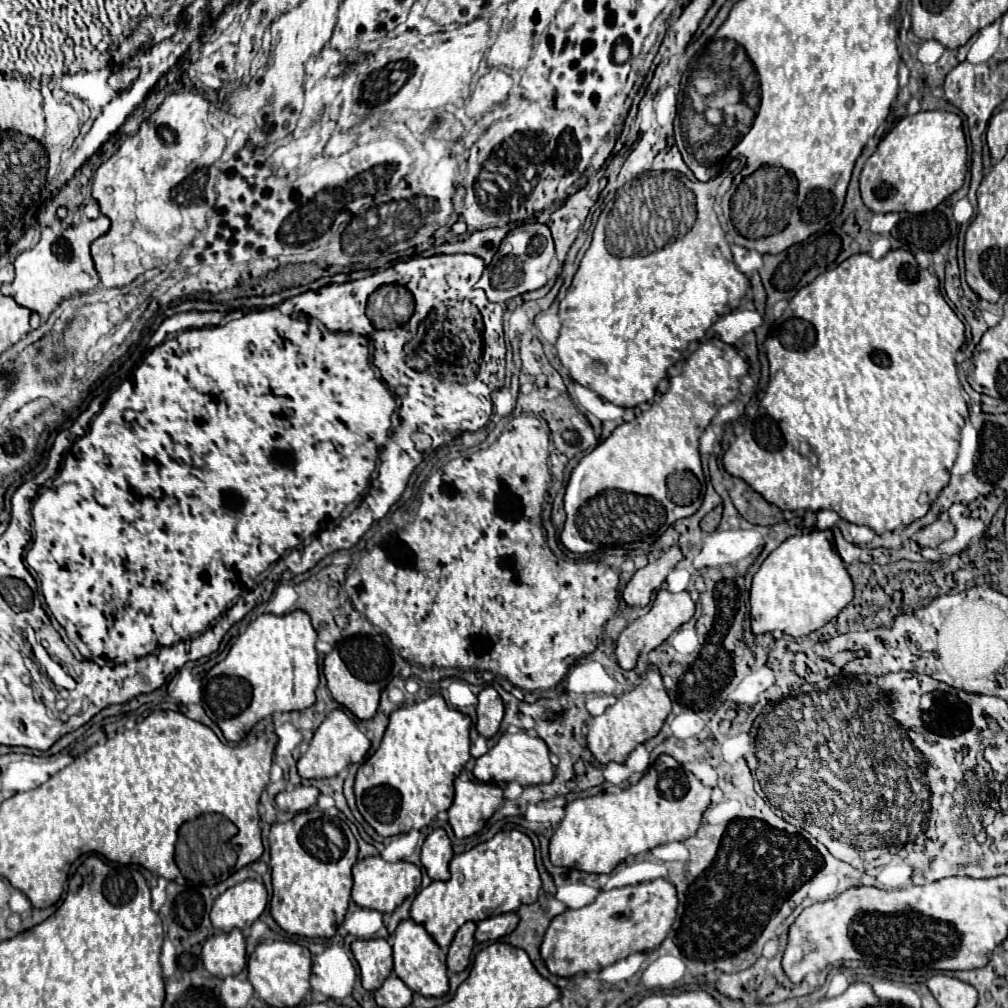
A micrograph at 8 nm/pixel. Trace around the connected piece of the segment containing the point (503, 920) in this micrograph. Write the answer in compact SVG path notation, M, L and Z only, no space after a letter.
M502 913L502 915L480 921L476 935L482 941L498 941L498 939L506 937L508 933L512 933L516 929L518 921L520 921L518 913Z

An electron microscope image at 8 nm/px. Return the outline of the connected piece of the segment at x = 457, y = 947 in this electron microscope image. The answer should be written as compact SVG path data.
M468 921L458 929L448 949L448 969L450 971L464 971L468 967L472 947L474 947L474 931L476 931L474 921Z

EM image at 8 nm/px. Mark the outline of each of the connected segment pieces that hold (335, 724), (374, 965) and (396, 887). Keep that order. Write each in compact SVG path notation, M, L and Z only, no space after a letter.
M334 709L316 729L308 751L298 759L298 773L308 779L334 777L340 771L344 771L342 769L346 769L348 765L362 763L368 749L370 749L370 739L356 727L356 723L342 709Z
M386 939L354 941L352 953L360 965L364 989L378 989L392 973L392 947Z
M380 855L378 857L366 857L358 861L352 869L354 875L354 889L352 889L352 899L356 905L374 909L380 913L392 913L408 895L416 893L416 889L422 883L422 873L420 867L408 861L384 861Z

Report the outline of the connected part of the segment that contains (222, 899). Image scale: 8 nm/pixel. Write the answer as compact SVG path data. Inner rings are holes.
M244 881L226 889L212 907L210 921L220 931L250 927L268 903L268 891L262 881Z

